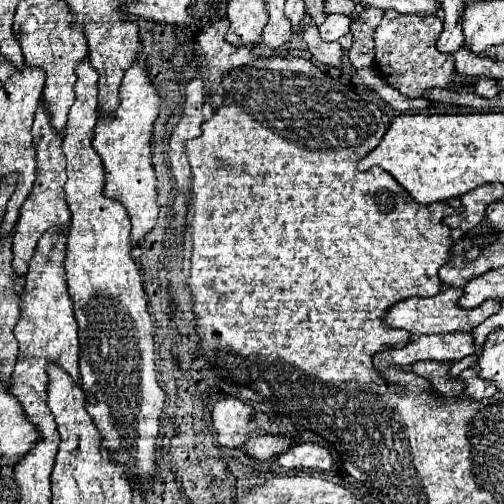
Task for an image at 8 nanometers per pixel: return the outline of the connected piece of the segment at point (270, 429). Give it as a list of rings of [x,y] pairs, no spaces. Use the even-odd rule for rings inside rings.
[[[238,398],[220,400],[212,410],[212,424],[218,432],[218,442],[226,448],[240,448],[242,442],[246,442],[248,438],[258,436],[258,434],[278,434],[278,426],[266,414],[256,412],[254,408],[250,408],[248,404],[244,404]]]

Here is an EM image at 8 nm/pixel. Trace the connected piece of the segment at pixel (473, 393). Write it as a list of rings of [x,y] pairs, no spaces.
[[[478,362],[474,366],[470,366],[470,370],[466,370],[466,374],[460,374],[460,380],[466,382],[466,390],[462,394],[466,398],[482,400],[482,398],[490,398],[496,394],[494,382],[484,382],[482,376],[478,374]]]

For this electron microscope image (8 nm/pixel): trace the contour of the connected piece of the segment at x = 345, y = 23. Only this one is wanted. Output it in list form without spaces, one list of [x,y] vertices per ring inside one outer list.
[[[328,14],[324,24],[318,28],[320,36],[328,42],[338,40],[340,36],[350,32],[350,22],[352,22],[352,18],[348,14]]]

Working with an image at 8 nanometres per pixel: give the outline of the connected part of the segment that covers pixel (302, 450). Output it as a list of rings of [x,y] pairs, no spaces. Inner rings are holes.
[[[306,442],[290,446],[290,450],[282,452],[276,462],[284,468],[310,468],[310,470],[330,470],[334,460],[324,446]]]

